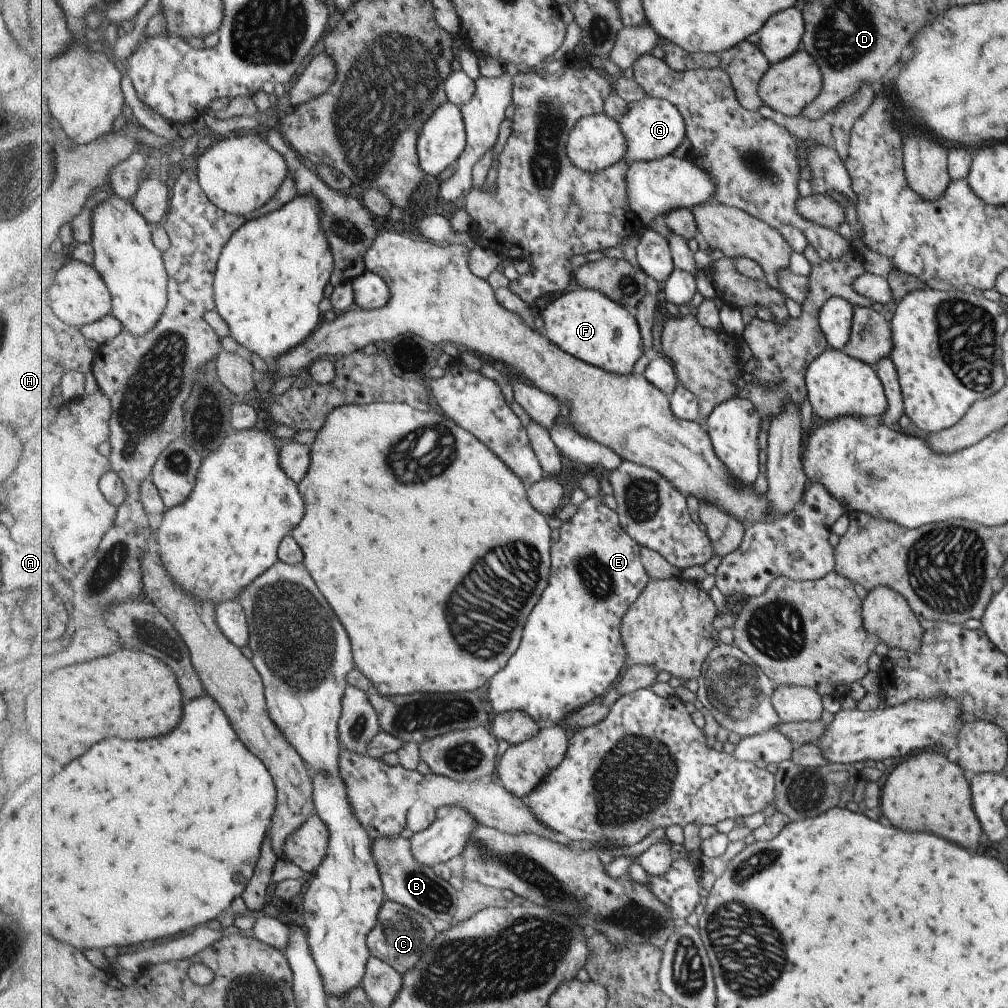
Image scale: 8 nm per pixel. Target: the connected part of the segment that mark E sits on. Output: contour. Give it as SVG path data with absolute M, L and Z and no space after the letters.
M602 491L598 492L597 496L588 498L579 507L579 512L569 521L565 521L559 529L561 538L553 544L553 568L551 568L551 586L547 588L547 594L543 594L543 598L539 600L539 606L535 608L535 614L531 614L529 622L527 622L527 630L523 634L523 646L519 646L519 650L515 652L515 658L511 658L511 662L507 664L491 681L486 693L486 699L493 708L493 714L499 713L526 713L539 726L546 725L562 725L563 722L580 709L583 709L591 700L597 696L604 697L609 688L613 688L613 682L617 678L621 678L624 674L625 658L627 658L626 644L622 638L622 625L625 619L627 610L632 608L637 600L643 595L643 592L650 584L649 576L642 564L641 550L639 545L625 530L622 528L619 516L616 510L607 508L603 500Z

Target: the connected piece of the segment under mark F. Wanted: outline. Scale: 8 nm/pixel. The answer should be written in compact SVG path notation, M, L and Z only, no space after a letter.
M588 287L567 292L541 313L545 336L551 343L585 363L611 373L634 373L635 362L644 355L644 341L636 316L603 291Z

